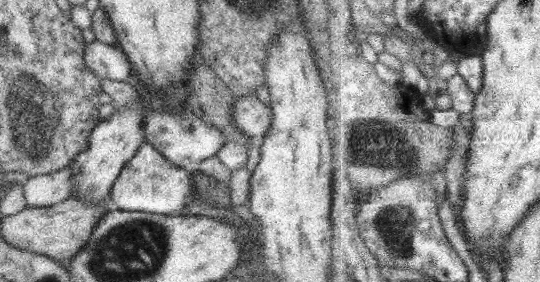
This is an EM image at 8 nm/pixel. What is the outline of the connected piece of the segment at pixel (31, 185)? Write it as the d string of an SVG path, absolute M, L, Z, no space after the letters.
M69 167L56 172L28 177L23 187L26 207L50 207L71 196L73 180Z

